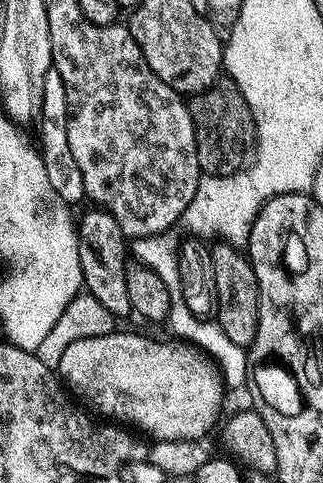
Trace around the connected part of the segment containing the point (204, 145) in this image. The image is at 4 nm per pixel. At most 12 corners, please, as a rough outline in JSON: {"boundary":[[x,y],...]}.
{"boundary":[[235,81],[188,104],[202,172],[233,175],[257,126]]}

